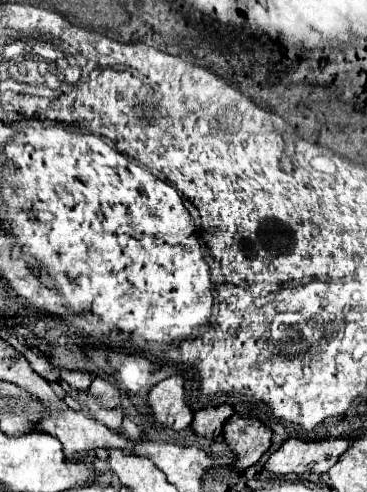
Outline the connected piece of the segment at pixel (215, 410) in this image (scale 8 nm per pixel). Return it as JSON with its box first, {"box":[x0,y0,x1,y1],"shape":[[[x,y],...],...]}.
{"box":[191,405,233,439],"shape":[[[219,405],[219,407],[207,407],[199,409],[193,413],[191,421],[191,431],[205,437],[205,439],[215,439],[217,429],[221,431],[221,425],[233,415],[231,405]]]}

